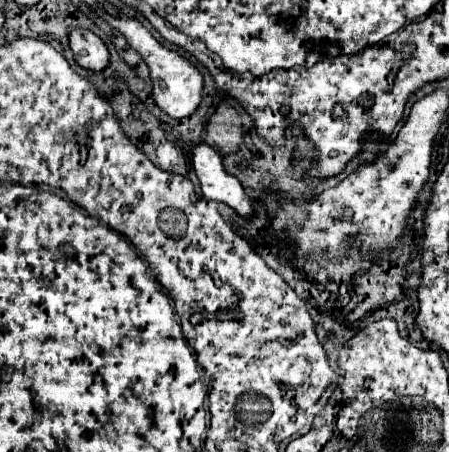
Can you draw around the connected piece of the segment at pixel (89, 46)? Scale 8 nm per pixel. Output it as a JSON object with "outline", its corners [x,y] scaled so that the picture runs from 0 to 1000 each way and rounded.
{"outline":[[[165,60],[156,64],[151,86],[156,86],[156,108],[165,117],[165,131],[178,148],[223,157],[241,144],[241,104],[200,64]]]}

